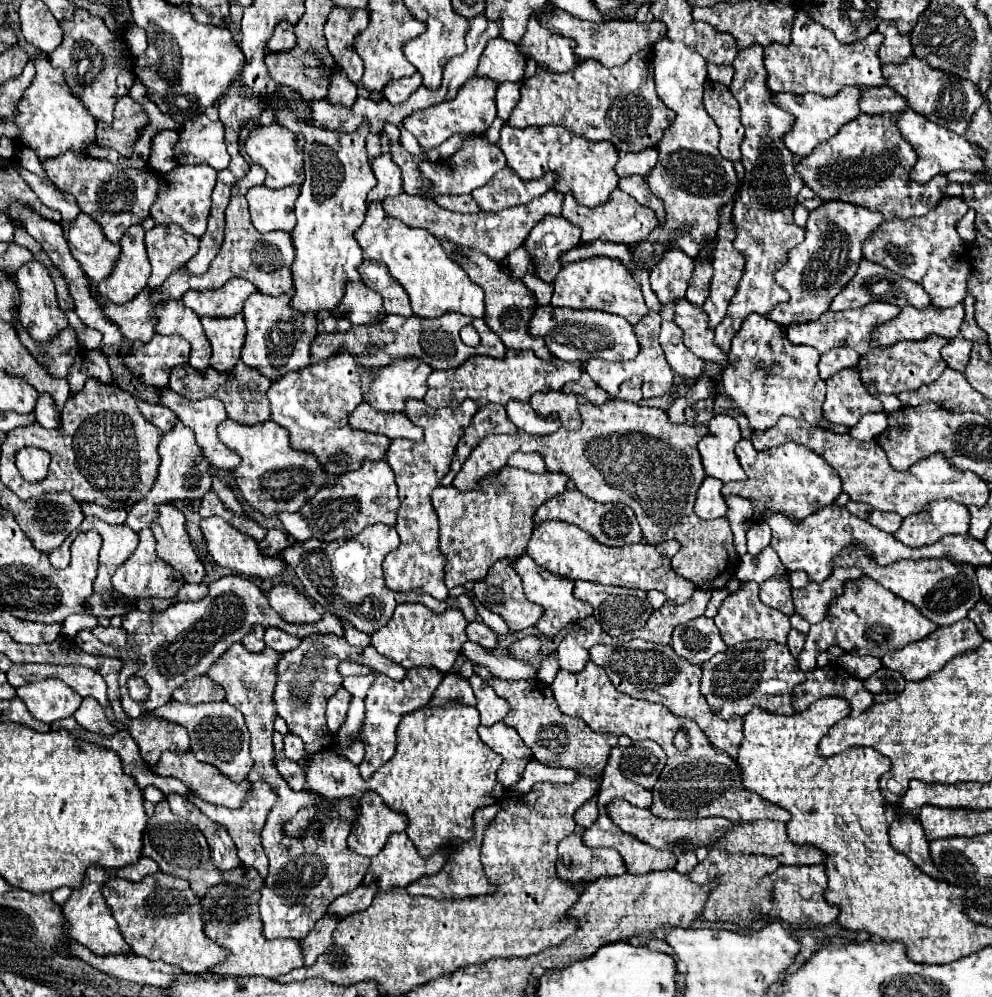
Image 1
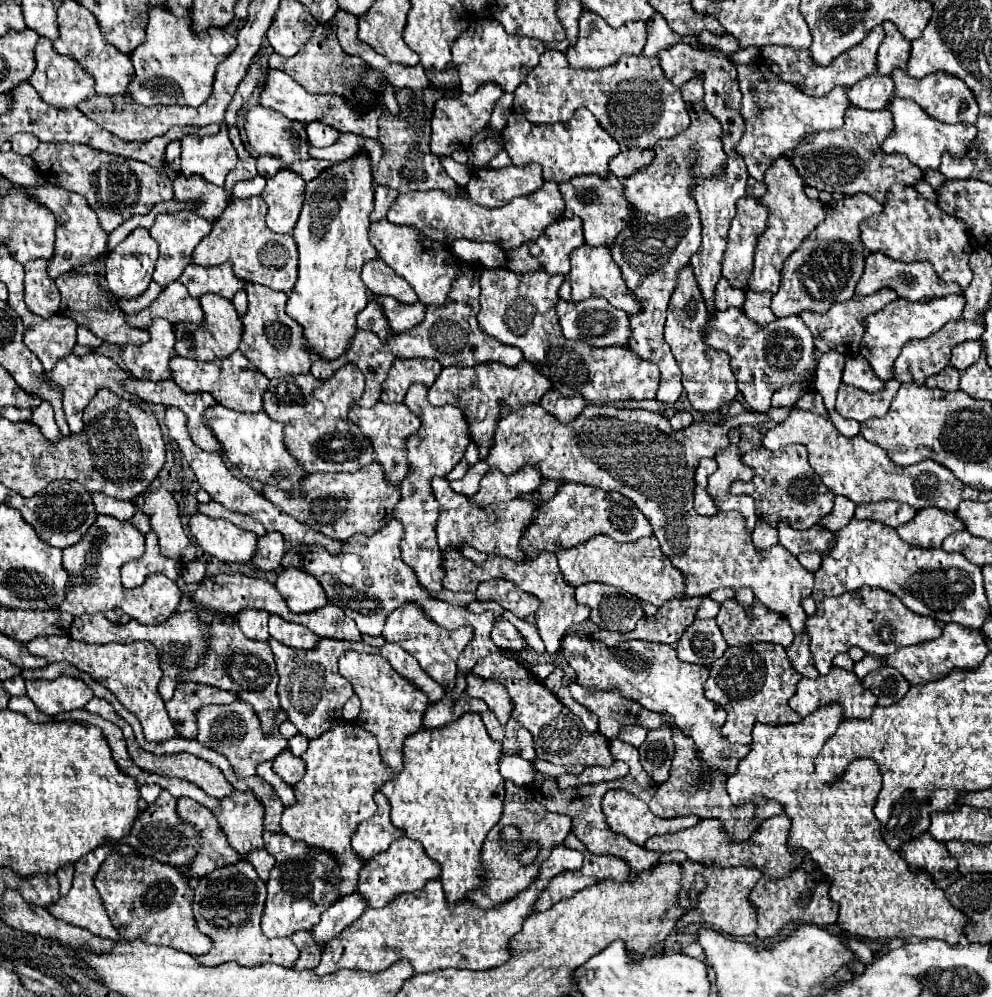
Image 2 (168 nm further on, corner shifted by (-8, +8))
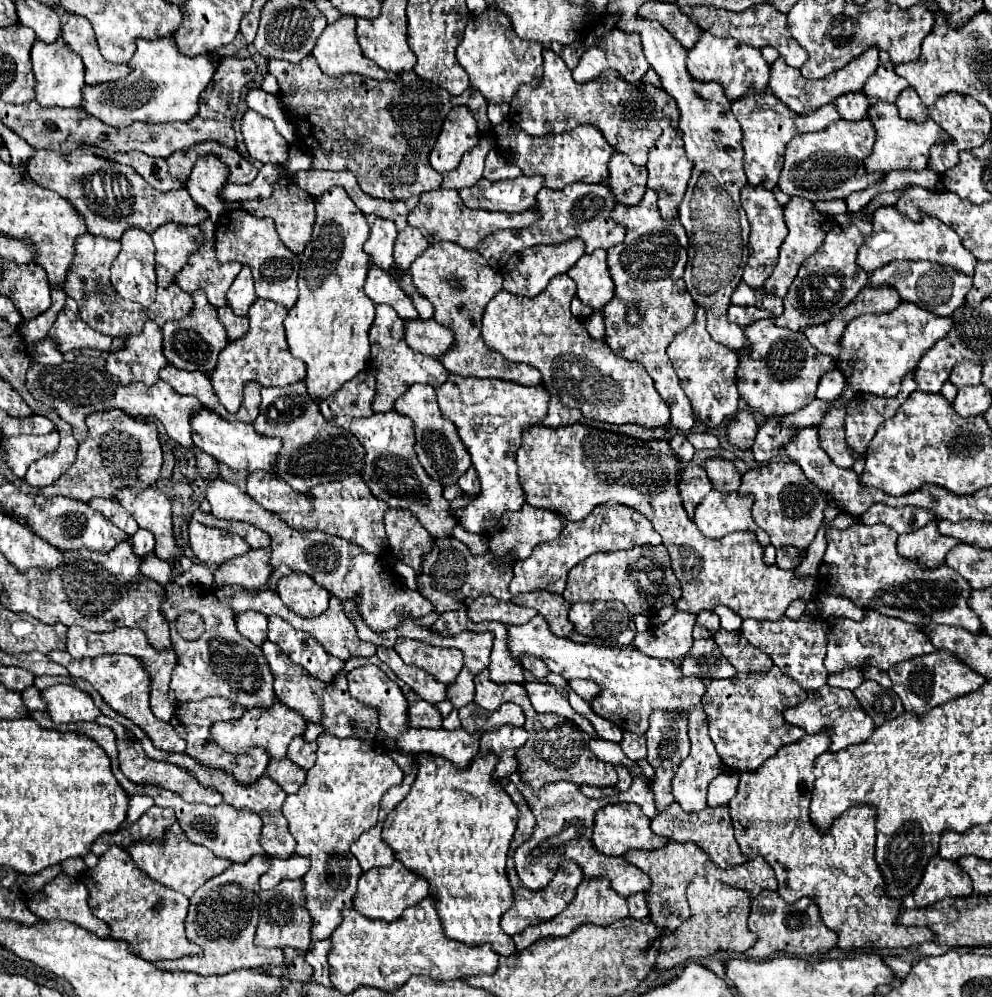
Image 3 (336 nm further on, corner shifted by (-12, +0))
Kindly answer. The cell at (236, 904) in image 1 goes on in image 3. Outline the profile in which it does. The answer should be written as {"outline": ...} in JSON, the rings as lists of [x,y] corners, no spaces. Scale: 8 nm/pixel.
{"outline":[[[264,856],[250,858],[246,864],[232,864],[220,876],[214,876],[204,886],[196,890],[190,898],[190,908],[186,916],[186,934],[192,942],[196,942],[202,950],[202,958],[180,958],[180,960],[164,960],[156,962],[158,968],[164,970],[184,970],[196,972],[200,976],[212,974],[228,974],[240,968],[262,968],[266,964],[284,964],[282,948],[258,948],[254,944],[256,922],[260,916],[260,886],[258,878],[268,870],[268,862]]]}

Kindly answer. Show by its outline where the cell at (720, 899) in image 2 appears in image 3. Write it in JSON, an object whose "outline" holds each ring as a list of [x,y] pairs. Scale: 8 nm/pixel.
{"outline":[[[708,880],[702,886],[694,888],[688,900],[692,914],[672,934],[664,934],[660,938],[660,954],[656,960],[656,968],[668,970],[672,966],[684,964],[690,958],[710,956],[716,950],[736,950],[736,954],[742,954],[756,942],[756,934],[748,930],[748,910],[752,902],[748,892],[720,884],[718,880]]]}

